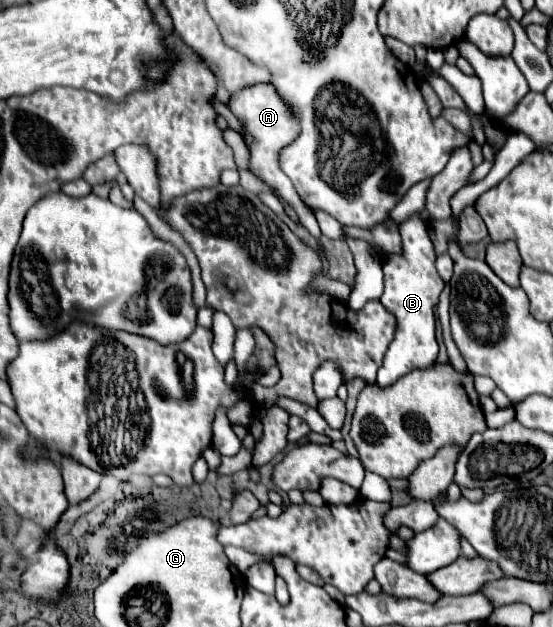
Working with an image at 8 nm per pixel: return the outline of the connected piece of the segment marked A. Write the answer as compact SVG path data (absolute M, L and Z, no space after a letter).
M255 84L255 86L249 86L249 88L239 90L231 98L231 112L247 128L247 146L249 146L249 152L251 152L251 170L257 176L261 176L267 184L271 184L273 188L277 188L277 192L281 192L281 196L299 214L301 224L319 240L321 238L321 230L317 226L317 220L313 216L313 210L297 196L293 184L285 178L285 174L279 168L279 154L281 154L281 150L285 146L289 146L299 136L299 132L301 132L297 112L281 98L281 94L271 84Z

